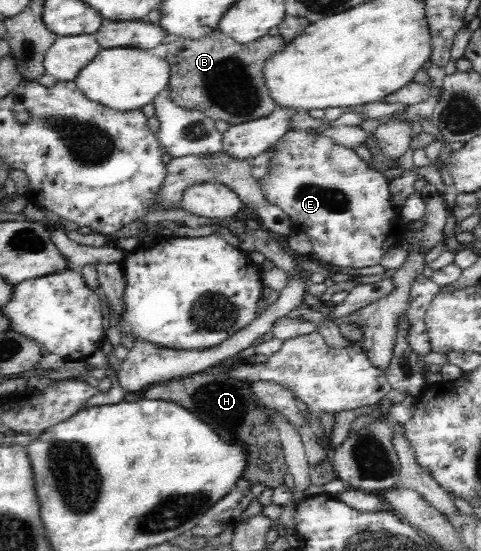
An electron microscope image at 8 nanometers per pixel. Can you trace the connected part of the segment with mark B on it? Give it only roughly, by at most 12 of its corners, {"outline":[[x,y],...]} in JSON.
{"outline":[[219,29],[166,46],[169,97],[230,125],[263,118],[269,34]]}

